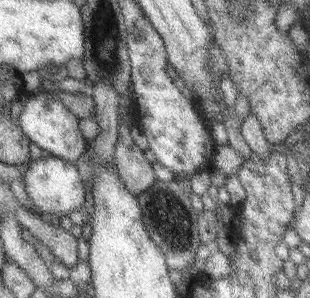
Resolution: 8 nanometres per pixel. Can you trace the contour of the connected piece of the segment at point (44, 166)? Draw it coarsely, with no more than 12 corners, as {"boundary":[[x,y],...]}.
{"boundary":[[31,160],[21,184],[41,211],[61,218],[82,208],[76,164]]}

